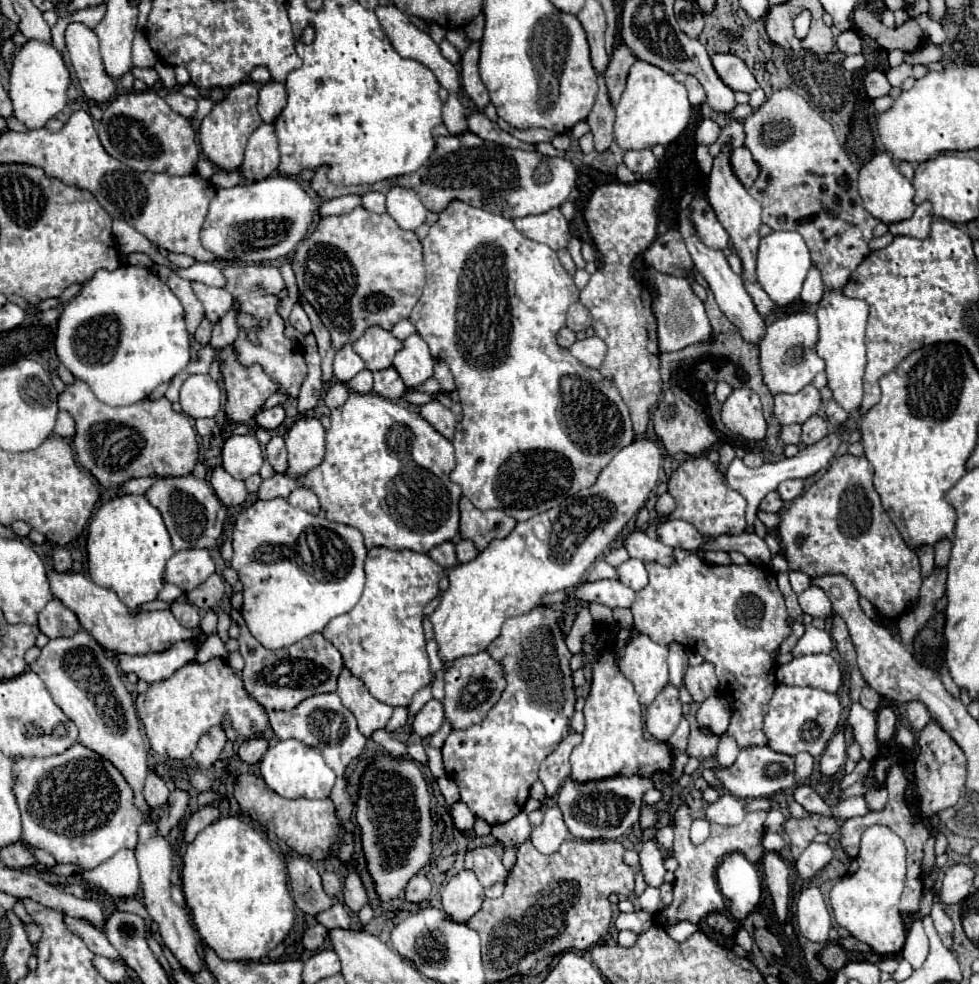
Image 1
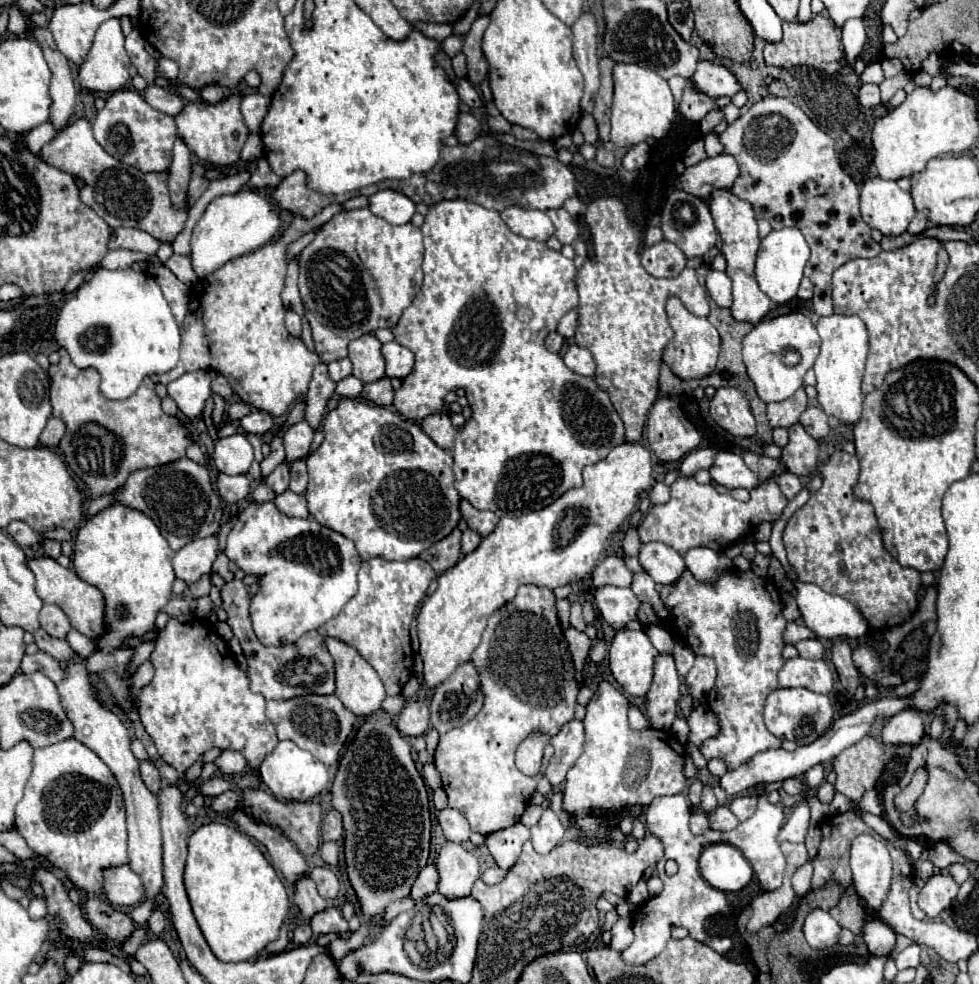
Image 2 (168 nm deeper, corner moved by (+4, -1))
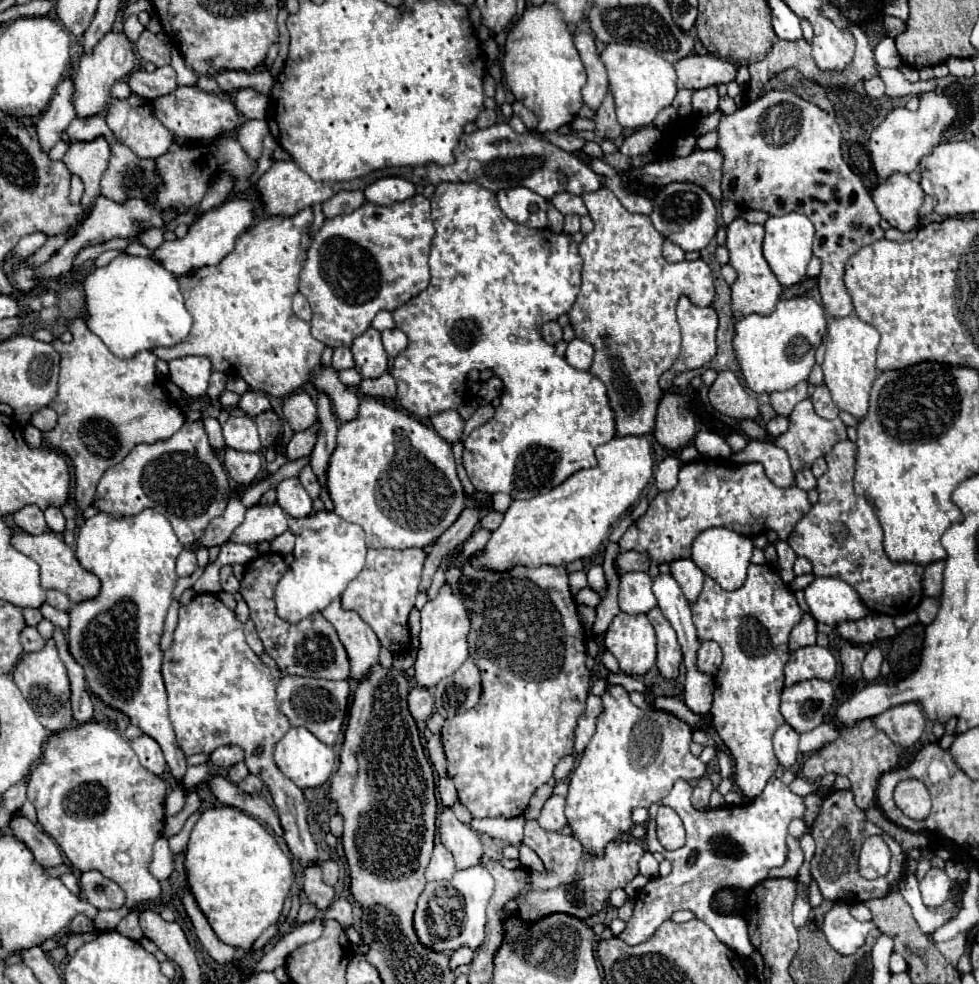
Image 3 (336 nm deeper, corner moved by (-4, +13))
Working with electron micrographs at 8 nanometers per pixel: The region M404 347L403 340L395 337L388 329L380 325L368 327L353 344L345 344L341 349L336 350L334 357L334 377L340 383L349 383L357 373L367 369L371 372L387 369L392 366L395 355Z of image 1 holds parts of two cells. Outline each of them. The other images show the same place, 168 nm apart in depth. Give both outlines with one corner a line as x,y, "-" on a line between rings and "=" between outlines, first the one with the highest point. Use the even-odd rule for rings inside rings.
380,325
368,327
352,344
355,353
366,363
366,369
374,372
392,366
395,355
401,350
403,340
395,337
=
345,344
336,350
334,357
334,377
340,383
349,383
357,373
366,368
366,363
355,353
352,344

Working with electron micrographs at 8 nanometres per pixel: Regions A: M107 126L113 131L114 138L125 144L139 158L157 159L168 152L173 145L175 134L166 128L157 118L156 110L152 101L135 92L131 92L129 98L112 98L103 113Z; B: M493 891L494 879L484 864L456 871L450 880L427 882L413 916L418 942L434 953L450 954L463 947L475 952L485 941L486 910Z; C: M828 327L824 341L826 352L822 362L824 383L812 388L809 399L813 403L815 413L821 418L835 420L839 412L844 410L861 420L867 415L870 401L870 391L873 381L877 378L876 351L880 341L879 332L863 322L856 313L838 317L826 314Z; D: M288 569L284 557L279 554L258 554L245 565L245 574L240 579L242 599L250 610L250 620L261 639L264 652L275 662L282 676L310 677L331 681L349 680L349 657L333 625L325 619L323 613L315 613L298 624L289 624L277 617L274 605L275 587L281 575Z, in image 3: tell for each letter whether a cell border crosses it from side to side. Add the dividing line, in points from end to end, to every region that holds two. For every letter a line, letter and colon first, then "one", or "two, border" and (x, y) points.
A: one
B: one
C: two, border (824, 383), (832, 401), (840, 410)
D: one

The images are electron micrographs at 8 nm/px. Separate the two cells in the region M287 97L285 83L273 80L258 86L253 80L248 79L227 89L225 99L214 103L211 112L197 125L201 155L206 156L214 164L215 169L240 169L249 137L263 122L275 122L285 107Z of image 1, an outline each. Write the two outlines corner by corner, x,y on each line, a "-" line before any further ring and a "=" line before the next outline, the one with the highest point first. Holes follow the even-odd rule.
250,79
232,86
227,89
225,99
214,103
211,112
197,125
201,155
206,156
214,164
215,169
240,169
249,137
263,124
257,109
259,89
260,86
=
269,81
260,85
258,95
258,115
265,123
275,122
275,119
283,111
288,97
284,82

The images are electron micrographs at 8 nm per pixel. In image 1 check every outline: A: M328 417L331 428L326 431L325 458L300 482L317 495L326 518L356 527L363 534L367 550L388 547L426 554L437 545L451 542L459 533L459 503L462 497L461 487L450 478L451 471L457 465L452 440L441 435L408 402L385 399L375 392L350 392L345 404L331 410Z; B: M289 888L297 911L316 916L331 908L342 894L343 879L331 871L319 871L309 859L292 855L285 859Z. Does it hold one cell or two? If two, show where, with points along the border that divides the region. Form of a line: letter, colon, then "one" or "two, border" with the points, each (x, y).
A: one
B: two, border (322, 873), (322, 888), (336, 899)

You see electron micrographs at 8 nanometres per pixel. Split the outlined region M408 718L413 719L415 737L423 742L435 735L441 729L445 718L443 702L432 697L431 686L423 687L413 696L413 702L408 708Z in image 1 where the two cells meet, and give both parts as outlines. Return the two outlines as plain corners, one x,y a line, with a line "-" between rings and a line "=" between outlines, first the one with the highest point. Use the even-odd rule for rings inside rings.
431,686
423,687
423,689
417,691
413,696
413,702
409,705
408,718
413,719
414,716
417,716
417,713
421,711
421,708
431,699
434,699
432,697
=
431,699
421,708
417,716
414,716
412,725
413,735
415,735
415,737
417,735
423,737
423,739
417,739
425,742
441,729
444,721
446,721
446,718
443,702

